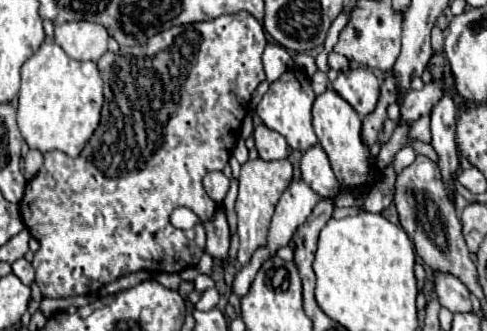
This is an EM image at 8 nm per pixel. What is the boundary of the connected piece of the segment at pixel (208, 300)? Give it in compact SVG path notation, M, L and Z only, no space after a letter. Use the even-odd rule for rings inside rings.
M206 289L206 291L202 293L202 297L200 297L200 301L196 303L196 309L200 309L200 311L208 311L208 309L216 307L218 299L220 299L220 295L218 295L216 289Z

